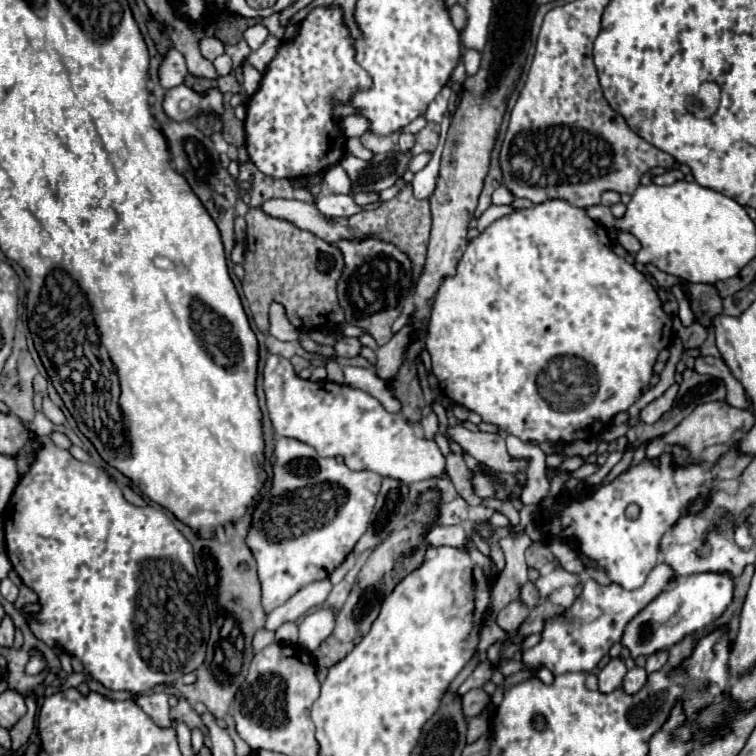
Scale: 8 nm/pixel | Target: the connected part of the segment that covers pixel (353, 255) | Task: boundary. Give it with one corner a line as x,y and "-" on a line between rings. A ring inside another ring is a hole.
344,238
344,240
338,240
334,246
344,256
344,270
342,270
342,276
338,280
338,304
346,314
346,322
366,330
376,340
378,346
384,346
392,338
390,328
392,328
394,320
402,314
402,310
404,310
402,302
408,298
410,288
412,288
414,278
416,278
412,260
396,244
384,242
378,238

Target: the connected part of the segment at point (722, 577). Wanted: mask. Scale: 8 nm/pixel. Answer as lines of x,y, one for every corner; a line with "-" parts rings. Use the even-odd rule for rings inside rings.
692,574
692,578
680,578
672,590
658,594
628,622
620,642
630,650
632,658
652,656
660,650
668,650
690,632
698,632
712,624
732,602
732,592
734,582
728,578
728,574

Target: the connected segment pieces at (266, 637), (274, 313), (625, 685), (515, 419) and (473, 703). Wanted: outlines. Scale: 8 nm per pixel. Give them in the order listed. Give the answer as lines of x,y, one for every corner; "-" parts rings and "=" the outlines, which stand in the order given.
258,630
256,634
254,634
254,640
252,640
252,648
254,648
254,652
258,652
258,650
262,650
264,646
268,646
268,644
272,644
274,642
274,632
270,632
270,630
=
280,304
270,306
270,334
278,340
298,340
300,338
300,330
296,330
288,322
284,308
=
632,668
628,670
628,674
624,676
624,682
622,682
622,690
626,694
634,694
638,692
644,684
646,684
646,670
644,668
=
548,200
528,210
514,210
512,214
488,226
480,236
470,240
464,256
458,262
456,276
446,278
434,296
426,334
426,348
432,356
432,370
440,382
440,390
444,392
444,396
448,396
454,404
460,404
480,414
484,422
498,426
506,434
518,436
526,444
530,444
532,440
538,444
568,444
576,440
598,438
616,414
626,412
634,402
638,402
644,388
654,376
654,364
658,354
672,342
672,318
664,312
654,286
646,280
642,272
634,268
634,264
612,252
608,230
602,224
586,216
586,210
576,210
576,206
568,206
568,202
560,200
=
474,688
462,696
462,714
464,718
472,718
480,714
480,710
488,704
488,694
482,688

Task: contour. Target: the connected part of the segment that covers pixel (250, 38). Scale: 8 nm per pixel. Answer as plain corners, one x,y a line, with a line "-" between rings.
254,24
254,26
250,26
250,28
246,28
246,32
244,32
244,40
248,42
248,46
252,48
252,50
256,50
256,48
260,48
262,44
264,44
264,40
268,38
268,30
266,30
266,26
262,26
262,24

